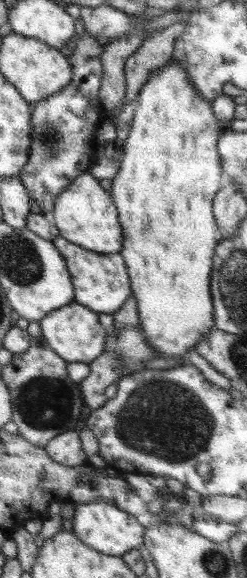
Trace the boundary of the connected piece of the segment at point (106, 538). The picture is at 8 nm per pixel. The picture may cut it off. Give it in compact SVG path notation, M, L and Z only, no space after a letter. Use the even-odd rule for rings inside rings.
M96 500L95 502L76 505L72 519L72 532L85 545L107 555L122 556L132 549L143 546L146 527L133 516L115 507L114 504Z

